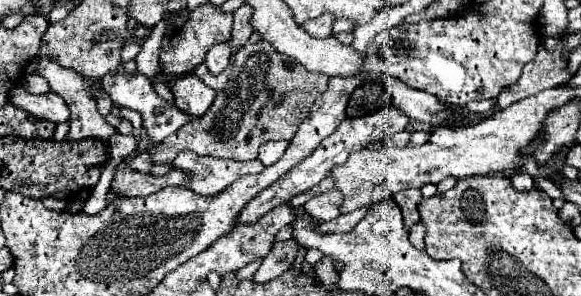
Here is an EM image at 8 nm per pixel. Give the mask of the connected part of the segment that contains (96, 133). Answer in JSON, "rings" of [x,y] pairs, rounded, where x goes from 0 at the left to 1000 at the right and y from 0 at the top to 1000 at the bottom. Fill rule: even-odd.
{"rings":[[[74,189],[64,196],[60,223],[64,223],[64,250],[71,250],[74,264],[81,264],[88,304],[91,304],[91,311],[102,311],[102,318],[108,324],[108,338],[115,345],[119,372],[122,372],[122,439],[119,439],[115,473],[167,466],[167,473],[174,473],[174,480],[184,493],[184,507],[188,507],[188,473],[191,473],[191,459],[198,459],[198,453],[205,453],[205,446],[201,446],[194,426],[188,426],[188,419],[181,412],[181,399],[167,378],[164,338],[143,304],[143,264],[139,264],[129,236],[119,236],[119,230],[108,230],[108,223],[95,216],[95,209],[84,209],[84,196],[74,196]]]}

